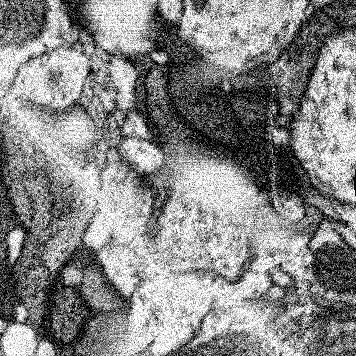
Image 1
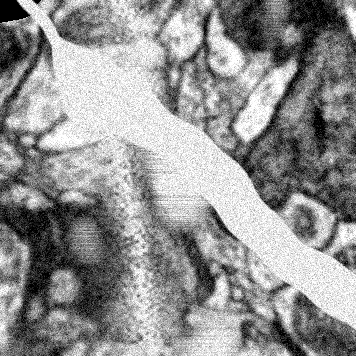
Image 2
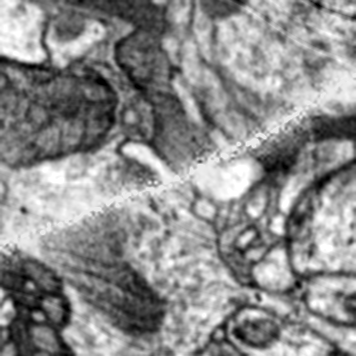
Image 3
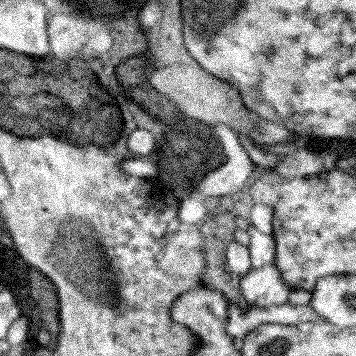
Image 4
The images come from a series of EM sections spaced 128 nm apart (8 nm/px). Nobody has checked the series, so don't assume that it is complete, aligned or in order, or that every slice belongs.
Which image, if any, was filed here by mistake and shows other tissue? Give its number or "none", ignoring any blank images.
none

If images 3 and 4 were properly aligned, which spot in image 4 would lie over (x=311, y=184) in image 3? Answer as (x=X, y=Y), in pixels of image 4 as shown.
(x=296, y=189)

